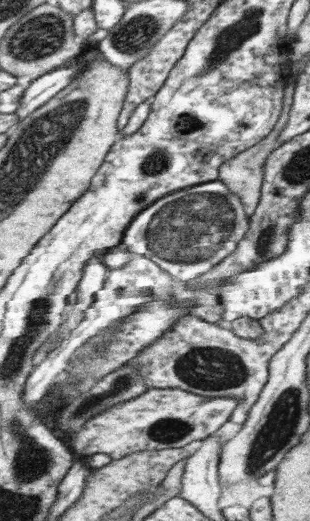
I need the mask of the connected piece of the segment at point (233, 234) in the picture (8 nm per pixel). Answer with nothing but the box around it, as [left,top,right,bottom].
[122,181,250,283]

